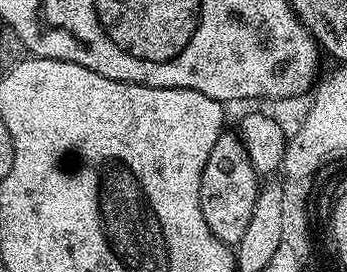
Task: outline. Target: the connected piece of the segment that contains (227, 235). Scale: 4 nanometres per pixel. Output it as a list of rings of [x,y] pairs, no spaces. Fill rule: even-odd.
[[[222,133],[200,175],[200,210],[212,236],[230,246],[237,245],[247,230],[260,189],[258,174],[247,158],[240,137],[236,133]]]

